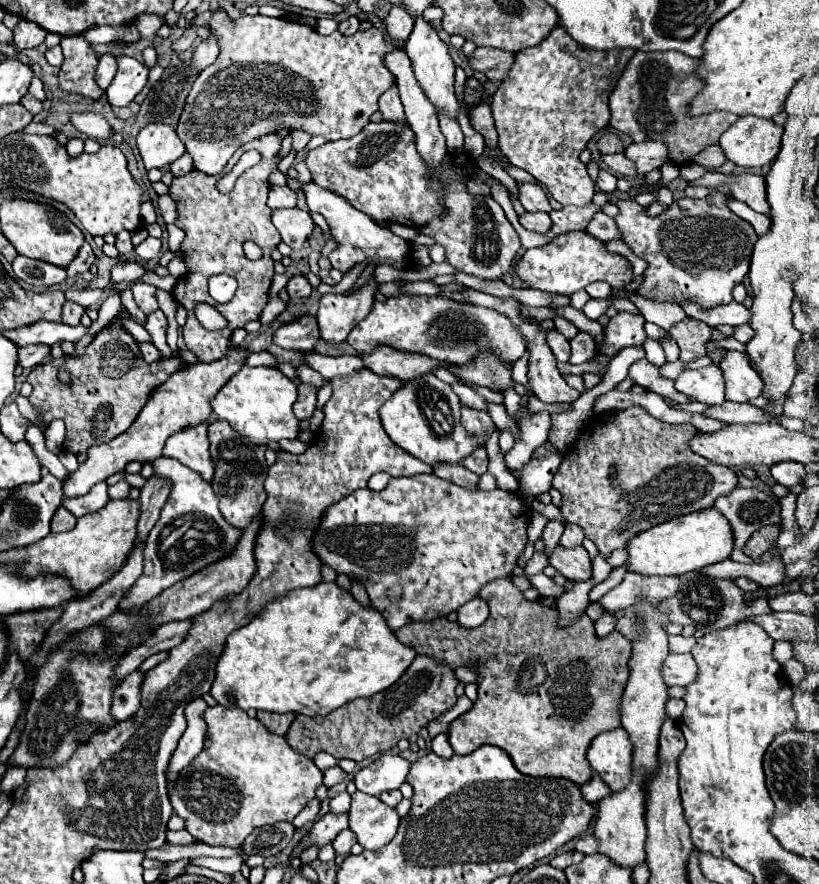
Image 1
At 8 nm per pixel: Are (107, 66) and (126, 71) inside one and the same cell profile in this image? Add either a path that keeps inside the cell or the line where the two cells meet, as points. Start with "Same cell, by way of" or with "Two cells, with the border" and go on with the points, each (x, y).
Two cells, with the border (105, 91), (107, 90), (107, 87), (111, 85), (113, 79), (115, 78), (117, 72), (116, 58)

